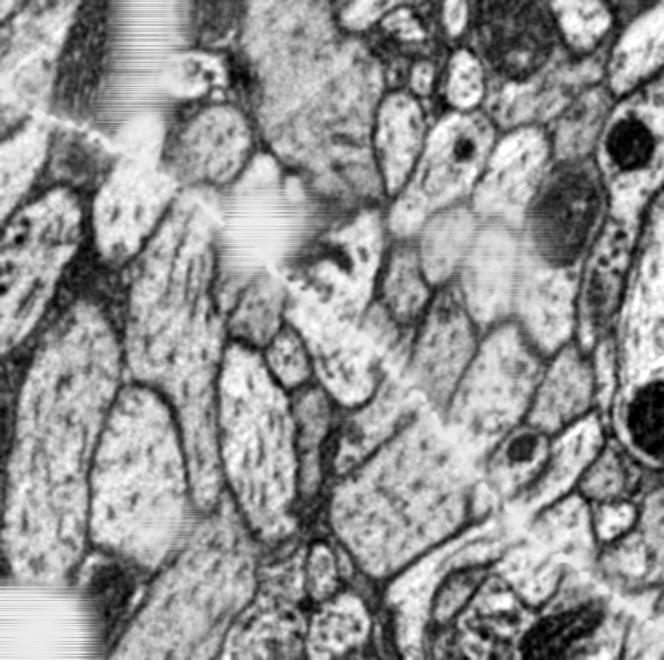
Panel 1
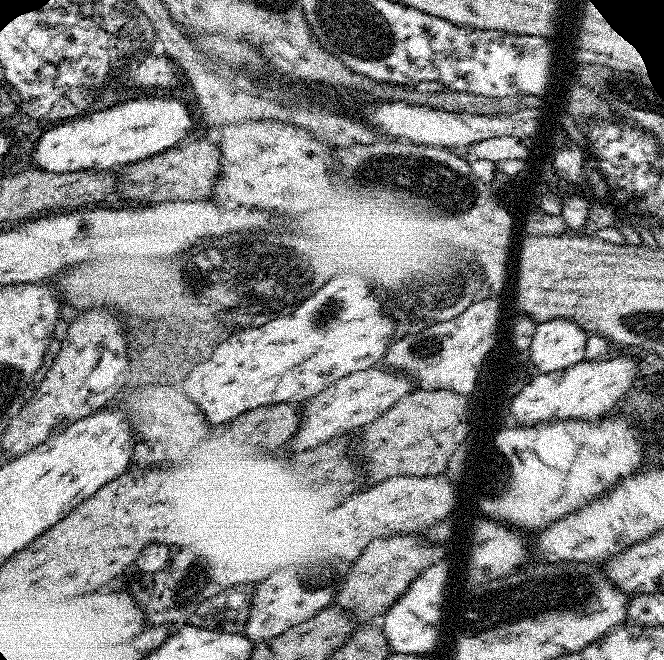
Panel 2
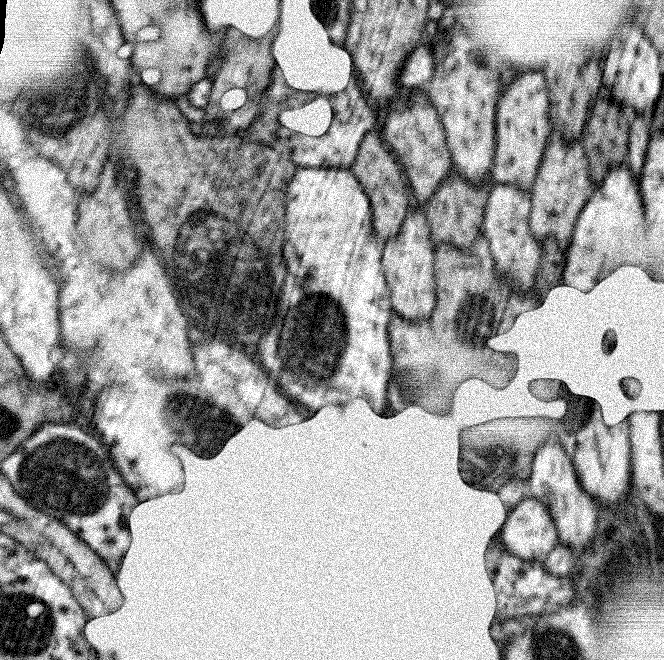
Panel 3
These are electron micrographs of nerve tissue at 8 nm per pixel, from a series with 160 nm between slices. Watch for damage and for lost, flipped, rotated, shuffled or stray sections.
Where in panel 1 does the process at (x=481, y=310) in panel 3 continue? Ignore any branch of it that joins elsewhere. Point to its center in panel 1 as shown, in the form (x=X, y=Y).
(x=448, y=236)

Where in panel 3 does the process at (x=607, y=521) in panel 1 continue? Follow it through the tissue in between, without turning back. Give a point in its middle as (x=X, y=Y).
(x=631, y=73)

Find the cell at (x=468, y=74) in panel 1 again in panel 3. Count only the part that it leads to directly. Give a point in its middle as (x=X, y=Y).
(x=530, y=531)

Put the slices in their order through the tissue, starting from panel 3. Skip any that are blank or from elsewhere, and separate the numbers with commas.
3, 2, 1

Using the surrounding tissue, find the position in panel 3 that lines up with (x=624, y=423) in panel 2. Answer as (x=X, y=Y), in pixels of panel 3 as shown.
(x=615, y=564)

